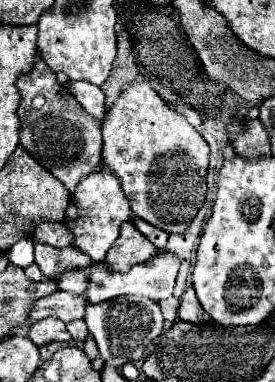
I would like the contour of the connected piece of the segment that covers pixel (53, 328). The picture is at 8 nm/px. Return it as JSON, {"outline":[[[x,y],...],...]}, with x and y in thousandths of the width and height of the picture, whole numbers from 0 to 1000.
{"outline":[[[153,835],[124,846],[124,856],[102,861],[102,882],[124,903],[167,903],[189,893],[255,893],[255,872],[240,866],[240,851],[218,835]]]}

